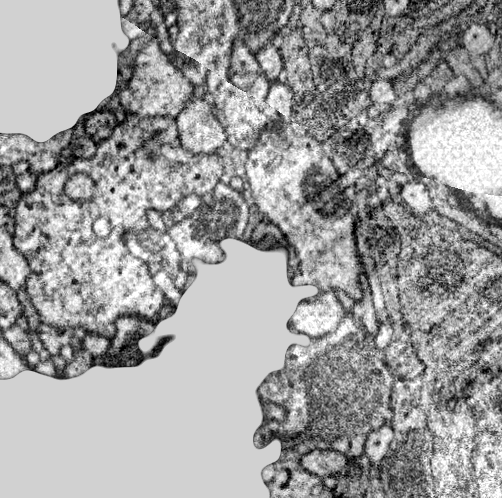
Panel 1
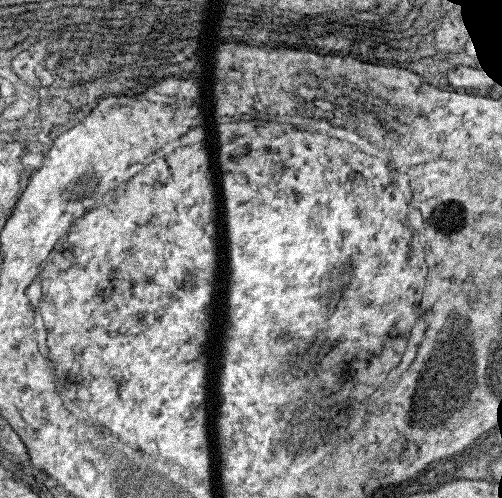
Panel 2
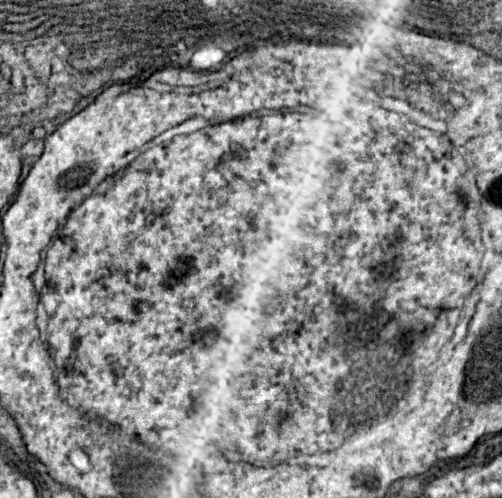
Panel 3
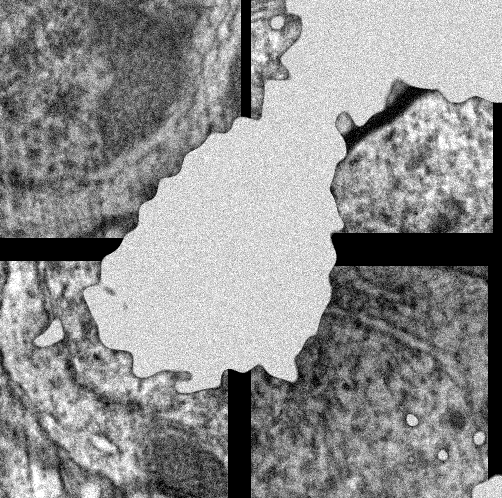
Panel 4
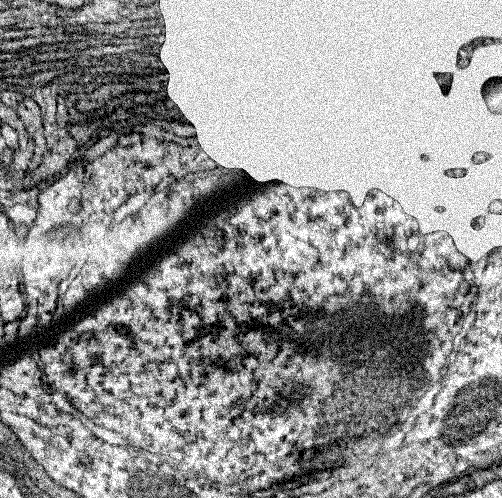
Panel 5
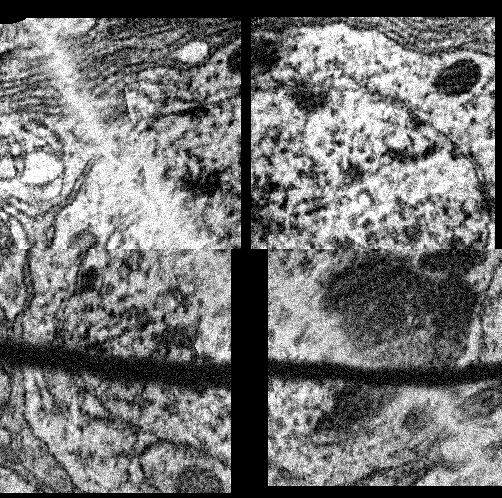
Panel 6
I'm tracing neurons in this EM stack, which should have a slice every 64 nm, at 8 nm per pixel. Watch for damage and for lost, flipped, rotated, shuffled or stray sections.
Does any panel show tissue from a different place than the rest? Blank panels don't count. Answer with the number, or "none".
1

